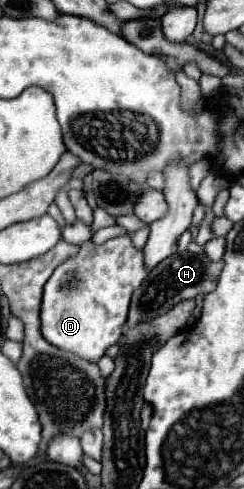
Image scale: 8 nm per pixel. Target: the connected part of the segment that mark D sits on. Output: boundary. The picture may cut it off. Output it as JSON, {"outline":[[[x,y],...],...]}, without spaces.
{"outline":[[[127,234],[111,238],[101,246],[91,240],[81,244],[79,254],[63,262],[43,288],[39,312],[41,336],[55,348],[69,350],[79,358],[97,364],[105,350],[121,338],[131,294],[145,276],[147,270],[143,264],[143,252],[133,246]]]}

